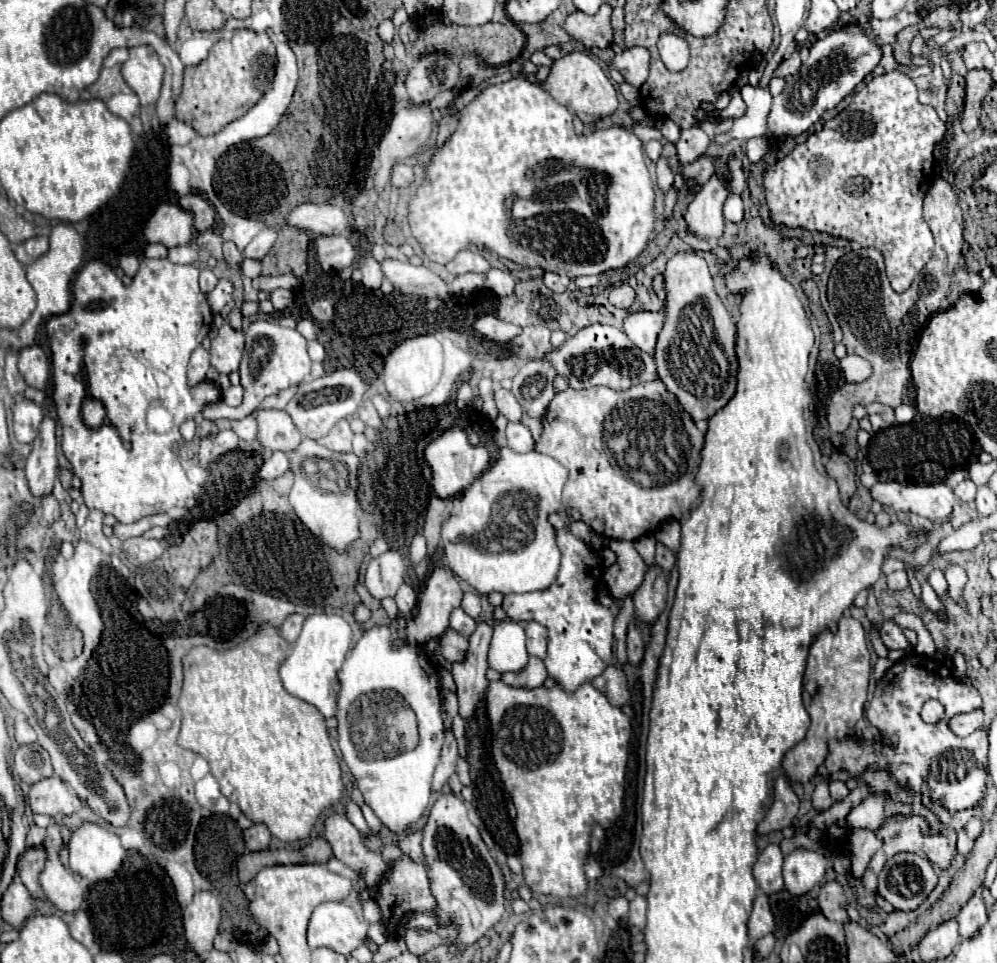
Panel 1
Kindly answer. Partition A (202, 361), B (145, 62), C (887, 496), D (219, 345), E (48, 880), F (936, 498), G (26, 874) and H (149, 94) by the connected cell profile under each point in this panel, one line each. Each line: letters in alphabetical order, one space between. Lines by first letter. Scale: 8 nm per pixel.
A
B H
C F
D
E
G

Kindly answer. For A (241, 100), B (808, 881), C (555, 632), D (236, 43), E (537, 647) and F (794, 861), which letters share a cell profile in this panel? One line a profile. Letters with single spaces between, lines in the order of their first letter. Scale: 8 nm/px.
A D
B F
C
E

